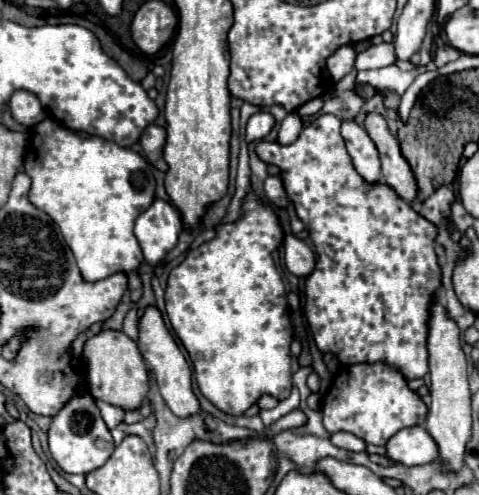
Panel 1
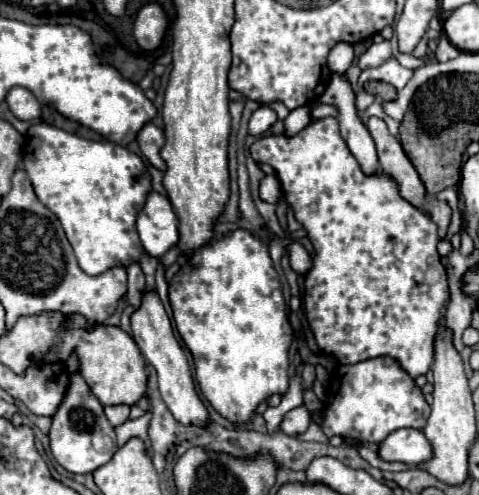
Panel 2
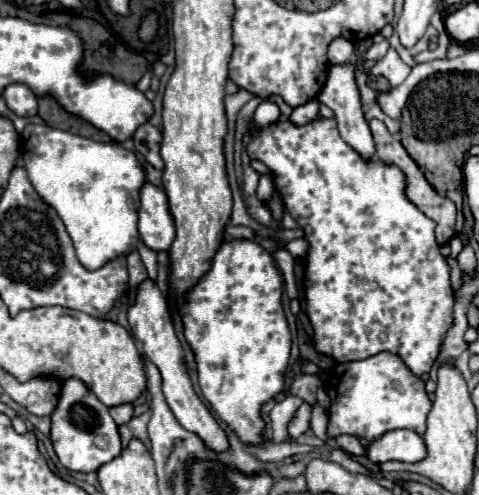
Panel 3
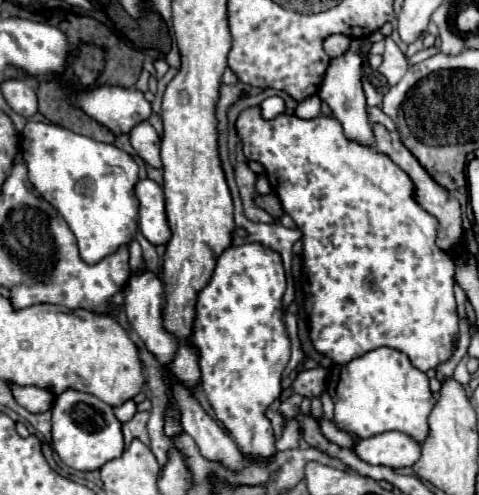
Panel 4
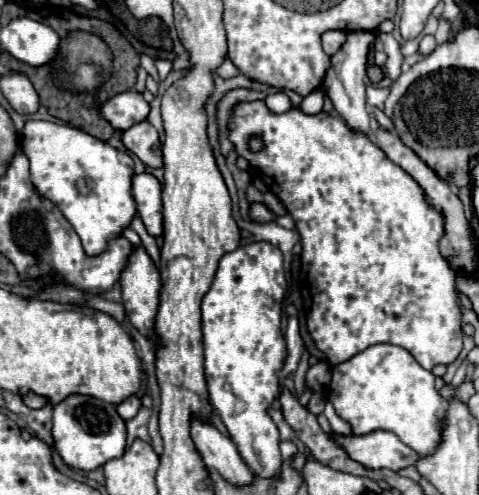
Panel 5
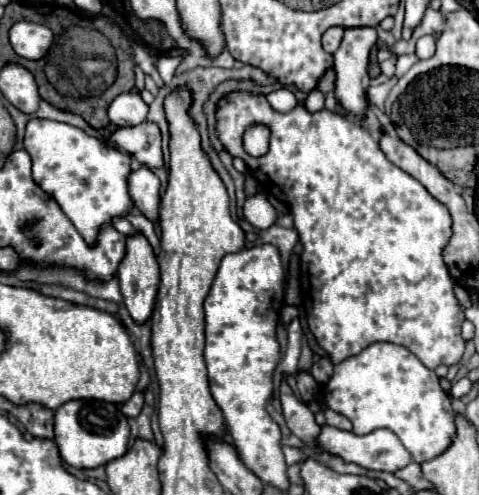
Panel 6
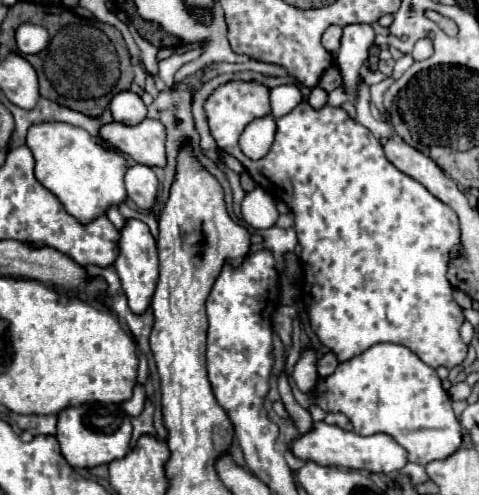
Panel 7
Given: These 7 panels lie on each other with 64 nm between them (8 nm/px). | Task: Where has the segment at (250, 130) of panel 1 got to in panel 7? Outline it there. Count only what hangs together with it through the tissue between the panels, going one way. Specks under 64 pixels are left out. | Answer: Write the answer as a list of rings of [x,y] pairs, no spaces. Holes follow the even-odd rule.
[[[286,84],[286,86],[278,86],[278,88],[270,90],[272,114],[276,114],[276,118],[288,114],[300,102],[302,102],[302,94],[294,84]]]

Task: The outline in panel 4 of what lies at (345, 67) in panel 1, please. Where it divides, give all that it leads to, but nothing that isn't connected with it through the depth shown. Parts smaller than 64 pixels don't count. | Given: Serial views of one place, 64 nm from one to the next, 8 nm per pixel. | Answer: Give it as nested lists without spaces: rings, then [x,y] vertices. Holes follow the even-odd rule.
[[[334,34],[324,40],[324,50],[330,58],[342,56],[344,52],[348,52],[348,48],[350,48],[350,38],[344,34]]]

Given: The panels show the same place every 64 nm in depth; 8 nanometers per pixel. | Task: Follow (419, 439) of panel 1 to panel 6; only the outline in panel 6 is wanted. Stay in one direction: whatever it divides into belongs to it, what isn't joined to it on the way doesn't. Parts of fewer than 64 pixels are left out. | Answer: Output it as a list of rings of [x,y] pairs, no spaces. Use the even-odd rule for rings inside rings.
[[[324,426],[320,436],[318,436],[318,444],[328,450],[330,454],[336,454],[340,456],[344,462],[354,462],[362,468],[368,468],[368,470],[384,470],[384,472],[396,472],[404,466],[408,466],[412,462],[412,456],[410,452],[400,444],[398,436],[390,430],[376,430],[376,432],[370,432],[366,436],[358,436],[354,432],[344,432],[344,430],[338,430],[338,428],[332,428],[332,426]]]

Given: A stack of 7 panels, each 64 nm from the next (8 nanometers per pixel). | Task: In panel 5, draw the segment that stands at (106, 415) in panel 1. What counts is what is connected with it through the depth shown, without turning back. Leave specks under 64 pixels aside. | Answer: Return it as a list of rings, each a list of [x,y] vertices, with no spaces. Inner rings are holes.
[[[130,396],[128,400],[124,400],[122,404],[116,406],[116,412],[120,414],[122,420],[130,420],[130,418],[134,418],[138,410],[140,410],[140,398],[138,398],[138,396]]]

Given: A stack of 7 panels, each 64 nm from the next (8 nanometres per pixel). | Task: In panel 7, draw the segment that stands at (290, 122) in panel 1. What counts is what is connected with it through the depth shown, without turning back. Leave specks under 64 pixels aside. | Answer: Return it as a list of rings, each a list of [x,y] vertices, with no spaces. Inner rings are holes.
[[[316,86],[316,88],[312,88],[312,94],[308,98],[308,104],[312,108],[322,108],[326,104],[326,98],[328,98],[328,94],[320,86]]]

